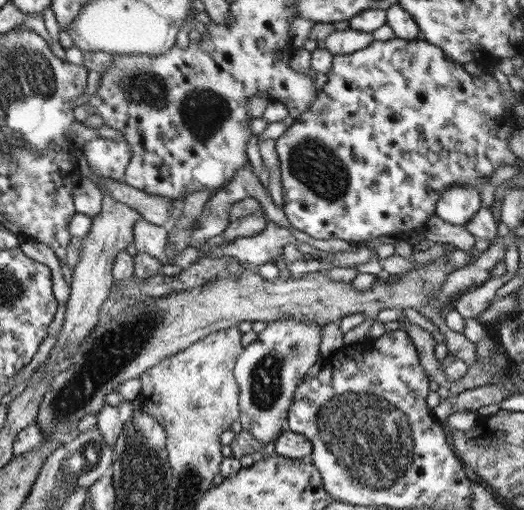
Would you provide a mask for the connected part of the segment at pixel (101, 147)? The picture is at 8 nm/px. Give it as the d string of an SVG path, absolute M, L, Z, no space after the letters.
M91 138L83 144L83 155L88 166L101 177L114 180L122 179L131 150L127 141L122 139Z

